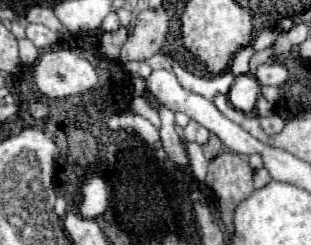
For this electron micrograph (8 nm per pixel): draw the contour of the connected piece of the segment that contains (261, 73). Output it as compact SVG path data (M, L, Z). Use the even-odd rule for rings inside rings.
M264 63L256 71L256 79L262 85L280 87L280 85L284 85L290 79L290 73L288 73L288 69L282 63Z

